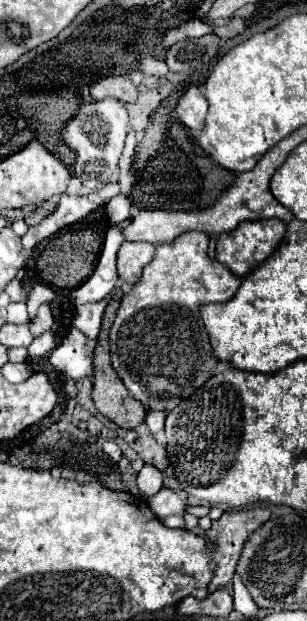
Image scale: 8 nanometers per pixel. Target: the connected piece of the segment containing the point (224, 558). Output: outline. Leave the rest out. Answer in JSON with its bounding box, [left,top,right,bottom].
[208,505,270,593]

